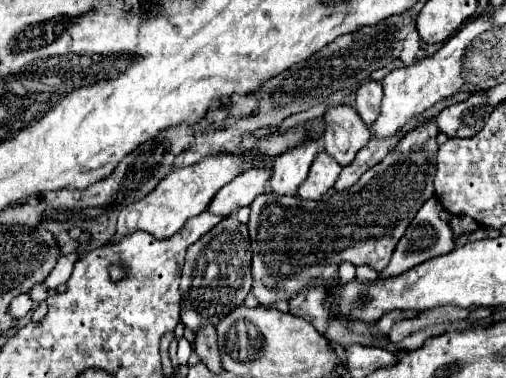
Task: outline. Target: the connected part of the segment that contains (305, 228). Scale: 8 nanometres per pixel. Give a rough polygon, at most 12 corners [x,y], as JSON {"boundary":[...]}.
{"boundary":[[436,122],[312,202],[250,204],[252,294],[388,266],[434,196]]}

